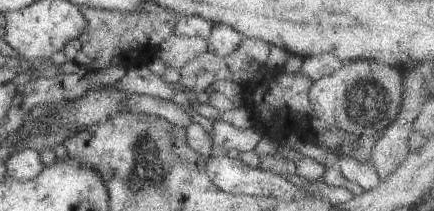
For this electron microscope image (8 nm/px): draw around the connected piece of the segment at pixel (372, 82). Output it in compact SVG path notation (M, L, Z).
M355 60L313 82L309 110L320 120L357 137L379 135L396 119L404 94L402 76L395 68L373 60Z

